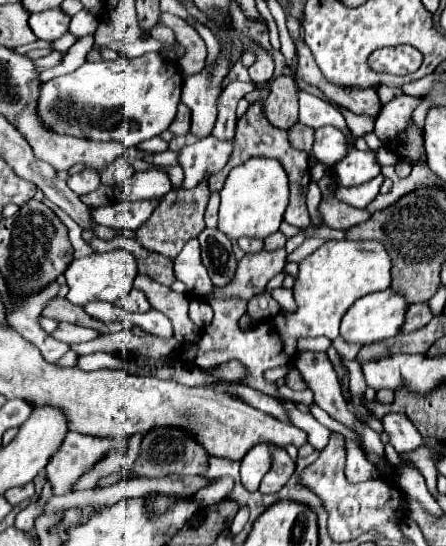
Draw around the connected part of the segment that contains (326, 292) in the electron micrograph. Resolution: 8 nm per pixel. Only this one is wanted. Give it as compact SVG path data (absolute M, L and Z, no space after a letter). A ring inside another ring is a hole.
M191 239L183 251L175 257L175 277L183 281L186 293L211 303L214 312L213 321L199 333L195 341L183 343L179 349L179 359L197 365L199 369L215 369L225 365L227 361L239 361L245 367L245 383L251 389L267 393L279 401L285 401L277 385L267 383L263 373L267 369L285 365L295 357L295 345L299 337L317 337L325 335L327 339L335 339L339 335L339 325L343 313L363 295L383 291L391 285L391 257L379 241L325 241L313 255L299 263L299 277L293 287L293 297L297 303L295 313L277 313L273 319L259 323L253 331L241 331L238 326L240 317L247 311L247 301L240 298L216 299L207 297L211 293L211 279L207 269L201 263L199 241Z

